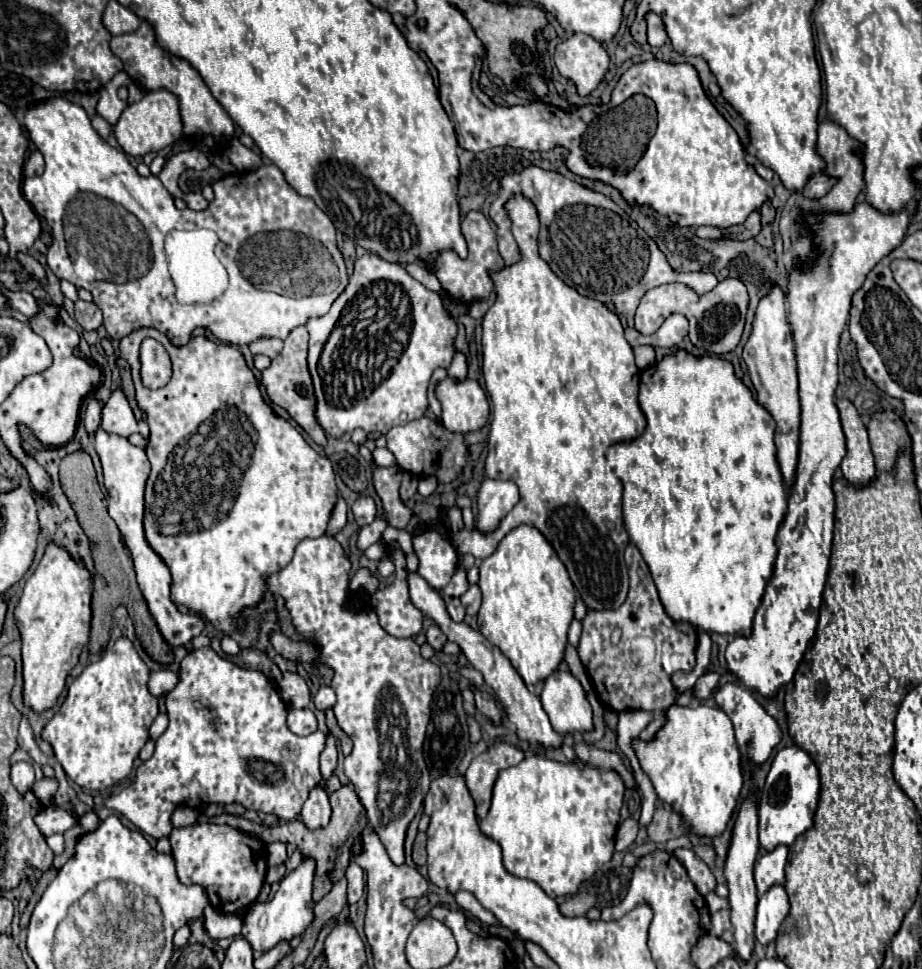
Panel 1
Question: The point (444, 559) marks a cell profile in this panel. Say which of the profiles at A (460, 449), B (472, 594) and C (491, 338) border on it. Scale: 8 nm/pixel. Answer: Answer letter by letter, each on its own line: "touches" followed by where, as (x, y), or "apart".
A: apart
B: apart
C: touches (453, 545)

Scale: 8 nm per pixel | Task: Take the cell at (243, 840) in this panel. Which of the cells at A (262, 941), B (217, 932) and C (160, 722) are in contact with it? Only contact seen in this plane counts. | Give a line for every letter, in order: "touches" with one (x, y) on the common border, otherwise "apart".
A: touches (249, 906)
B: touches (223, 913)
C: apart

